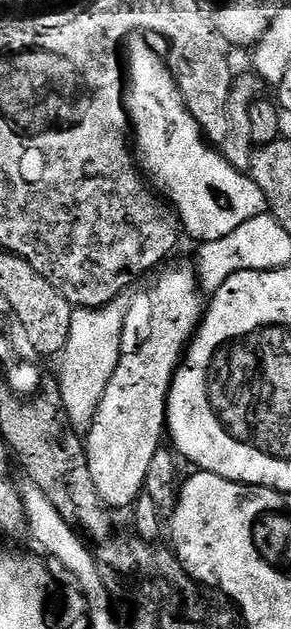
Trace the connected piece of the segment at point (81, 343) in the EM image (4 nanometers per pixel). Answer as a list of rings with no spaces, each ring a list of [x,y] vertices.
[[[120,302],[108,303],[106,307],[82,307],[73,312],[55,382],[59,385],[63,409],[74,432],[88,432],[95,421],[95,413],[99,413],[99,401],[103,401],[107,381],[111,381],[111,373],[115,373],[115,365],[119,365],[124,324],[125,312]]]

